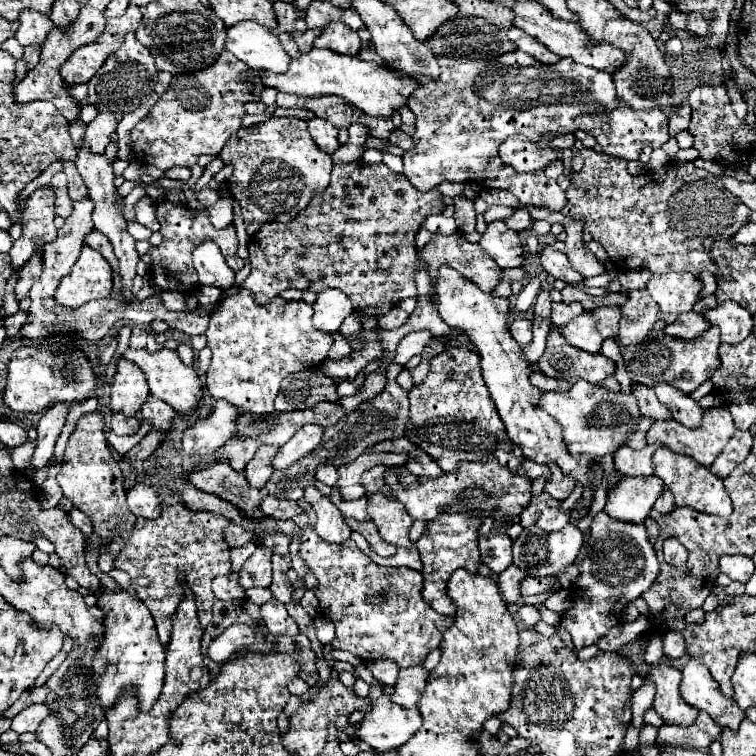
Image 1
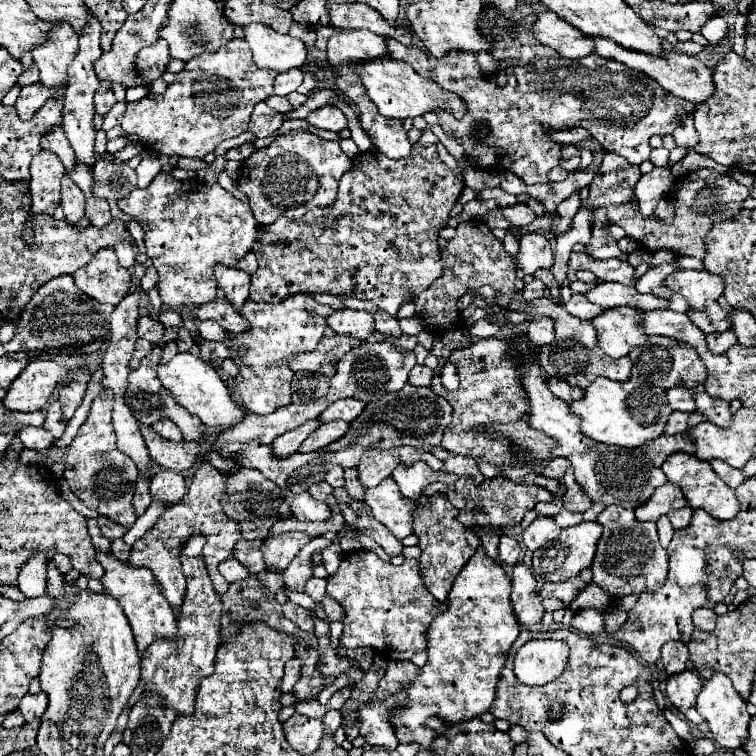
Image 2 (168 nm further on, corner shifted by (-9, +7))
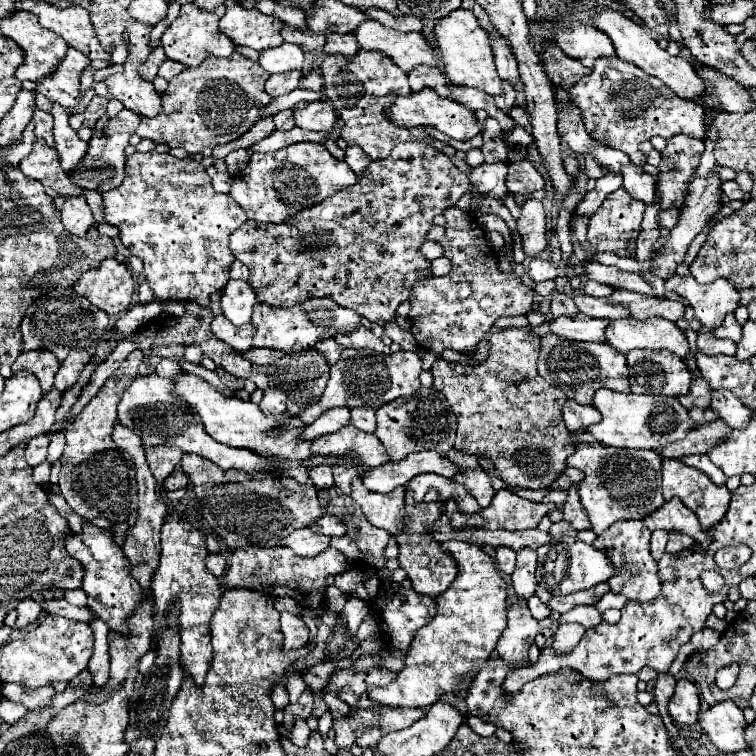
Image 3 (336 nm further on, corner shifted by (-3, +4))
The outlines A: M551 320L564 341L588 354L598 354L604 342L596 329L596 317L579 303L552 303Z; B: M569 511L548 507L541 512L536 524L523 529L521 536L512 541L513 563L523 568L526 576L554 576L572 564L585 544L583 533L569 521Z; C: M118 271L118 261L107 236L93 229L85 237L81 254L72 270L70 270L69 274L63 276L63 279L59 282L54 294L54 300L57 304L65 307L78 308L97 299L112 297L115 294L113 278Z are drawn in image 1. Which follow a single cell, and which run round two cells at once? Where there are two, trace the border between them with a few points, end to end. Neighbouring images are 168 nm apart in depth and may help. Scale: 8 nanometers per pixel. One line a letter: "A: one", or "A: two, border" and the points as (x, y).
A: two, border (583, 310), (572, 319), (556, 327)
B: two, border (537, 523), (544, 531), (560, 529), (569, 523)
C: two, border (84, 244), (86, 243), (96, 249), (106, 260), (114, 274)

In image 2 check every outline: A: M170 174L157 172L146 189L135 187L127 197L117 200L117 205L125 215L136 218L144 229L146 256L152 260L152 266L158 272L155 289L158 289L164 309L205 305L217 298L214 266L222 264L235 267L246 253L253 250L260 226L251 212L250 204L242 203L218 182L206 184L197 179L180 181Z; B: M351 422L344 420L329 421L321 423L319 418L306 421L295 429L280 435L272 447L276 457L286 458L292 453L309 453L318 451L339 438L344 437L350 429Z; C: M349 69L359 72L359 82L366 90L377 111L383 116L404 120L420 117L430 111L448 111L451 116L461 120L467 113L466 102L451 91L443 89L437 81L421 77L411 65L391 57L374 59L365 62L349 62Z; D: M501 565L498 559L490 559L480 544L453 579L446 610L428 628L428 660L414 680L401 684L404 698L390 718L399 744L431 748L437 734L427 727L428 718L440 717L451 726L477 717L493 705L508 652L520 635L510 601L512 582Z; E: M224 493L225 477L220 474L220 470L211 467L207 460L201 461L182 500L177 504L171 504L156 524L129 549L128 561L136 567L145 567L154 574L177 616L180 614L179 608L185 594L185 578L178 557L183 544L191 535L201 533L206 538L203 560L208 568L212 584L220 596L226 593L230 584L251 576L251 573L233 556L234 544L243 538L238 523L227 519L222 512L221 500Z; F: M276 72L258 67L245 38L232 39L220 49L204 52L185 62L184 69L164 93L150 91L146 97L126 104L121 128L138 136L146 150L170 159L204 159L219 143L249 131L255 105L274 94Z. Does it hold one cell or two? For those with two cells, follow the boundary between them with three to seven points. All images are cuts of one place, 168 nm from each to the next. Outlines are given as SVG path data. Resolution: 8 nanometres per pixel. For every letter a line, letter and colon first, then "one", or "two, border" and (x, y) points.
A: one
B: two, border (321, 424), (301, 443), (299, 451)
C: one
D: one
E: two, border (232, 556), (222, 560), (216, 567), (219, 574), (229, 584)
F: one

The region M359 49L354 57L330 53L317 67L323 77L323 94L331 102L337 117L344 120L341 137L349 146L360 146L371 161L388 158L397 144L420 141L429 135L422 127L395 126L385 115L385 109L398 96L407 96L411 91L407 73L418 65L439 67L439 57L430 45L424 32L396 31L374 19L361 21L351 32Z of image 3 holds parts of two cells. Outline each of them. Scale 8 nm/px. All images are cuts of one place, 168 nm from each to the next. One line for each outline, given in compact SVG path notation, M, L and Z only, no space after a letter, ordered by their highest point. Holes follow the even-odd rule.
M374 19L361 21L351 32L359 48L378 50L409 73L418 65L439 67L439 57L424 32L396 31Z
M359 48L354 57L330 53L323 60L317 67L324 80L322 92L331 102L337 117L344 120L341 137L349 146L360 146L371 161L375 161L388 158L397 144L424 142L429 137L422 127L395 126L385 115L385 109L393 104L393 100L398 96L407 96L411 87L407 73L384 52Z

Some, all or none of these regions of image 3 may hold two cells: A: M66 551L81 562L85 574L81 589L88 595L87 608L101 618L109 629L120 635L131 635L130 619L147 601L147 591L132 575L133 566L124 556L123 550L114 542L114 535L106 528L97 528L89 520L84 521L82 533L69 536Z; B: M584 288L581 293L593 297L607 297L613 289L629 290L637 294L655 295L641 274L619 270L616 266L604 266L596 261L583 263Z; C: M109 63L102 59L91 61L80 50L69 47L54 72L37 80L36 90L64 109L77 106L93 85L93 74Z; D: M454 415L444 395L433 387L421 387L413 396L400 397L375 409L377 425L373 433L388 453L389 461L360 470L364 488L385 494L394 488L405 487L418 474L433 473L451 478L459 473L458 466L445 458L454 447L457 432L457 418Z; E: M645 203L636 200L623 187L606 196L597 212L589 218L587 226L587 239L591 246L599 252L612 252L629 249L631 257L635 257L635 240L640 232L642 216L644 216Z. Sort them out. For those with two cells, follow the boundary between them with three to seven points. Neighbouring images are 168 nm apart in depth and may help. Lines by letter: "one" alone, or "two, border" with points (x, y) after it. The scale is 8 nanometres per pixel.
A: one
B: two, border (585, 280), (587, 278), (594, 279), (600, 283), (606, 283), (612, 289)
C: two, border (91, 61), (78, 76), (78, 90), (81, 98)
D: two, border (444, 455), (428, 449), (416, 451), (400, 459), (389, 461)
E: one

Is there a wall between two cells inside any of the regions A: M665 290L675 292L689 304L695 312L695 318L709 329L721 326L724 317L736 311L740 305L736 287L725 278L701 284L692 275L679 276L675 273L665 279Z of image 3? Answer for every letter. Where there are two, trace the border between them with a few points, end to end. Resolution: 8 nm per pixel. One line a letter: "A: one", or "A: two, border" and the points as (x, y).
A: one

